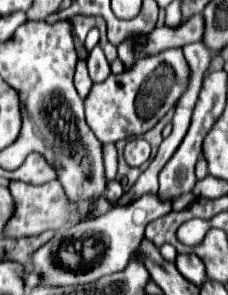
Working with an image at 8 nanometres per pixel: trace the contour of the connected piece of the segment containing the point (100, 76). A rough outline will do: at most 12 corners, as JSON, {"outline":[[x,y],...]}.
{"outline":[[100,45],[90,51],[88,71],[94,83],[110,77],[110,63]]}

